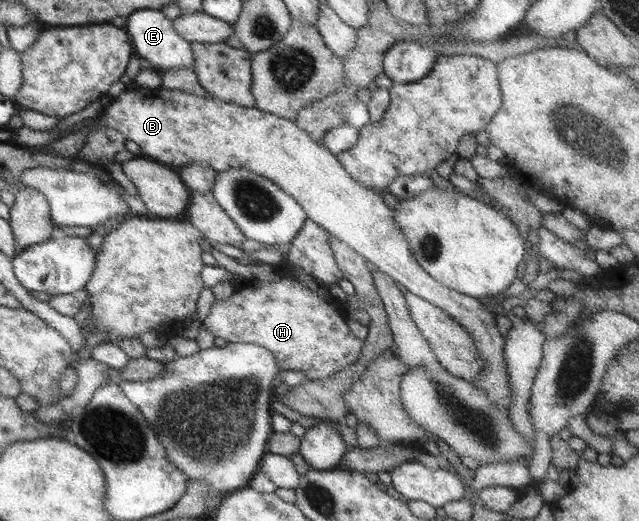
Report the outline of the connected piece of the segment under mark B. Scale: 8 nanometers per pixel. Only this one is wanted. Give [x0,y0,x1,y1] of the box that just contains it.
[20,85,510,413]

